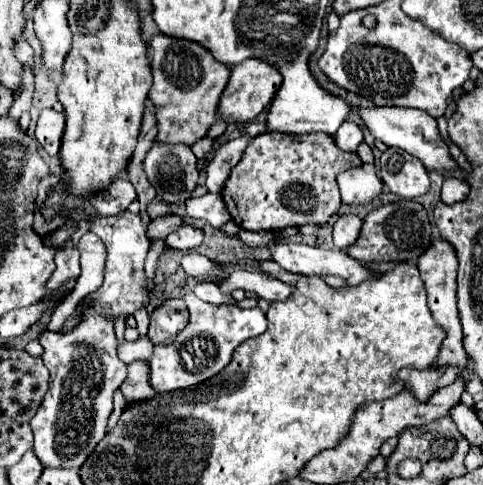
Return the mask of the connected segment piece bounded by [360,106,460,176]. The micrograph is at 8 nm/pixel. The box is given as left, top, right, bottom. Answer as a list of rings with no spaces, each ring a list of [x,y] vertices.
[[[364,108],[360,110],[360,116],[366,122],[366,128],[372,132],[372,136],[386,146],[396,146],[402,148],[404,152],[416,156],[426,170],[436,170],[442,176],[452,176],[460,166],[458,162],[450,156],[448,144],[442,140],[436,118],[428,116],[426,112],[420,112],[416,108]]]

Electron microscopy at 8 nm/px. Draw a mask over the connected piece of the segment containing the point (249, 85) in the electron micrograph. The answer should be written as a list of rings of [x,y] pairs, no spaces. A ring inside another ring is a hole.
[[[248,58],[242,64],[232,66],[230,82],[224,90],[224,96],[220,98],[220,118],[228,122],[236,122],[236,120],[250,120],[258,116],[266,106],[272,104],[272,98],[282,86],[282,80],[284,78],[280,76],[278,68],[274,68],[268,62],[264,64],[264,60],[258,60],[258,58]]]

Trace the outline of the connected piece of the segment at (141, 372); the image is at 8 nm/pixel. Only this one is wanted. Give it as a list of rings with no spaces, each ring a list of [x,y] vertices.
[[[136,360],[136,362],[130,364],[128,376],[126,376],[124,384],[120,386],[120,390],[124,392],[126,402],[148,400],[156,394],[152,384],[150,384],[150,366],[148,366],[146,360]]]

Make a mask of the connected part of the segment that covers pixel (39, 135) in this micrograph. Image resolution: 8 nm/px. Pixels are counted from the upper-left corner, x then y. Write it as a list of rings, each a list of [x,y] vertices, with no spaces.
[[[42,110],[36,126],[36,140],[50,156],[56,156],[60,150],[62,130],[64,130],[64,114],[54,110]]]

